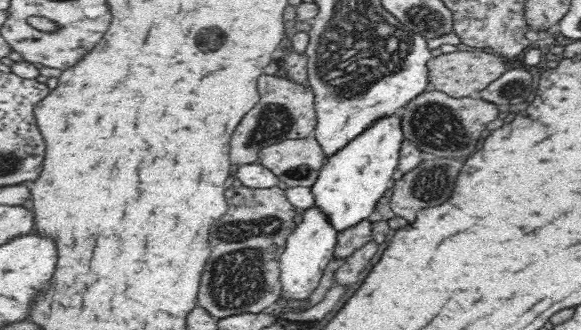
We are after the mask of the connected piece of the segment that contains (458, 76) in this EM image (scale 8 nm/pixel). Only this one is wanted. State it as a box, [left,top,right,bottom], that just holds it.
[427,51,507,98]

